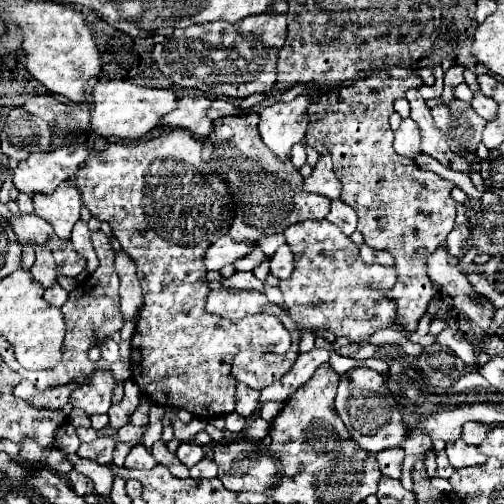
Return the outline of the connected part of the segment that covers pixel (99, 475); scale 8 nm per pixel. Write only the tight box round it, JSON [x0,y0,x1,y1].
[68,455,114,499]

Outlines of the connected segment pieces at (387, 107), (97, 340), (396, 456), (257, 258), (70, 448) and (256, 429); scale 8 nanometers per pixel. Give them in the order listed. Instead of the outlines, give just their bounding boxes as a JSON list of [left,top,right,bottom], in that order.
[[306,65,456,333],[62,231,122,379],[376,447,404,479],[234,247,266,271],[54,423,80,453],[246,417,270,441]]

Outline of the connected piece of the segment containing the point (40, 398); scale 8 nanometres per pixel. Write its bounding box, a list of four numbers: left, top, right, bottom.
[30,385,76,409]

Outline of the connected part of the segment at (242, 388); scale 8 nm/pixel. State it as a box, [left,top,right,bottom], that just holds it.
[236,383,260,417]

